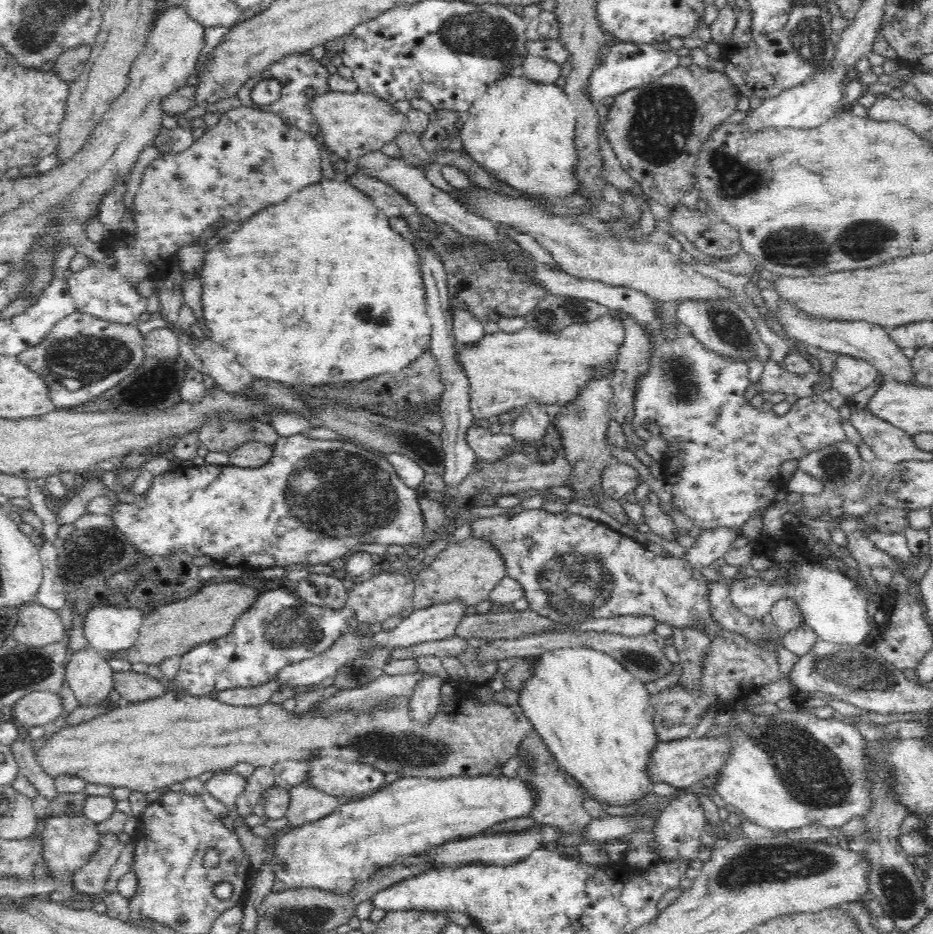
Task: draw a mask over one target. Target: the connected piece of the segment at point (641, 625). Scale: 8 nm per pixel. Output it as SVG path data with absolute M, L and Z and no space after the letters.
M652 616L615 617L578 625L580 630L600 631L624 637L649 636L655 634L659 621Z

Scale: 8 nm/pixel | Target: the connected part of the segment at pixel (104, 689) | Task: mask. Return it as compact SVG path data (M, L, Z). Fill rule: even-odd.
M89 647L70 659L65 679L79 706L110 704L112 692L117 691L115 671L103 656Z

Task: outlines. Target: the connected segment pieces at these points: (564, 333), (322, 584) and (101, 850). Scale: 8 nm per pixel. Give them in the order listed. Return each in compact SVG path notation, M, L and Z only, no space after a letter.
M606 313L603 317L590 322L579 322L565 326L562 330L553 333L541 333L528 326L523 329L514 332L506 333L498 330L495 334L486 334L483 340L480 342L480 346L476 348L460 348L460 359L466 367L466 373L470 381L470 396L471 396L471 410L474 417L477 419L486 418L489 420L496 419L498 415L504 413L510 413L514 409L524 410L528 406L535 405L536 407L547 406L561 406L562 408L570 407L575 404L575 401L584 394L584 390L592 384L592 382L608 381L612 382L614 376L616 376L616 370L618 370L618 354L622 354L622 346L624 346L623 340L626 338L623 324L619 321L618 317L614 317L611 314Z
M309 573L302 580L296 581L294 592L312 605L342 608L348 599L348 588L349 583L334 577L334 573Z
M104 832L99 835L98 848L73 874L74 889L92 897L102 892L109 871L118 862L118 858L124 850L118 833Z

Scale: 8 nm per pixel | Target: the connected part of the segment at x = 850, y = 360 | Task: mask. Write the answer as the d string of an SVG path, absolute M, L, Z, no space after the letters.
M840 355L831 371L836 389L845 398L872 385L878 373L868 361L850 355Z

